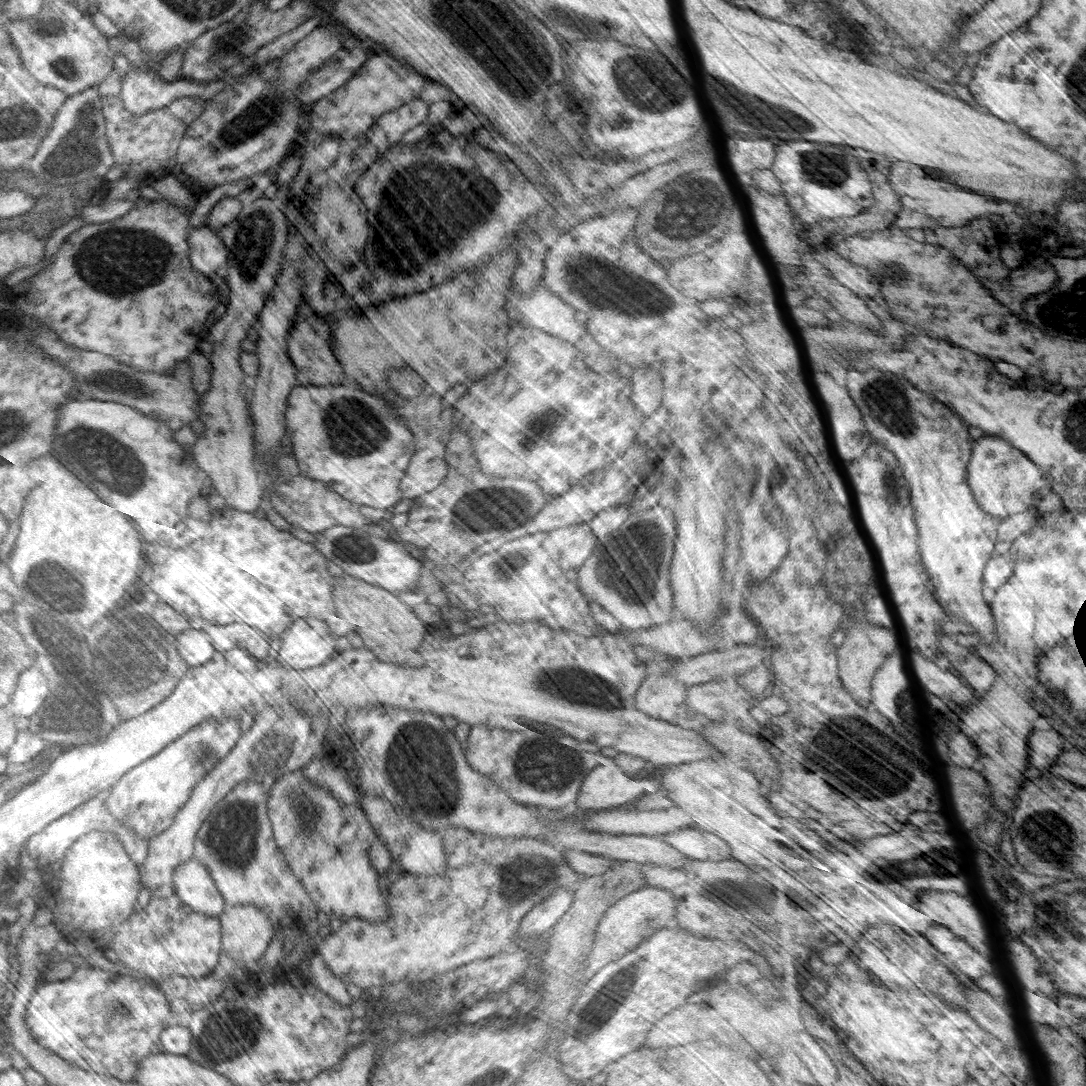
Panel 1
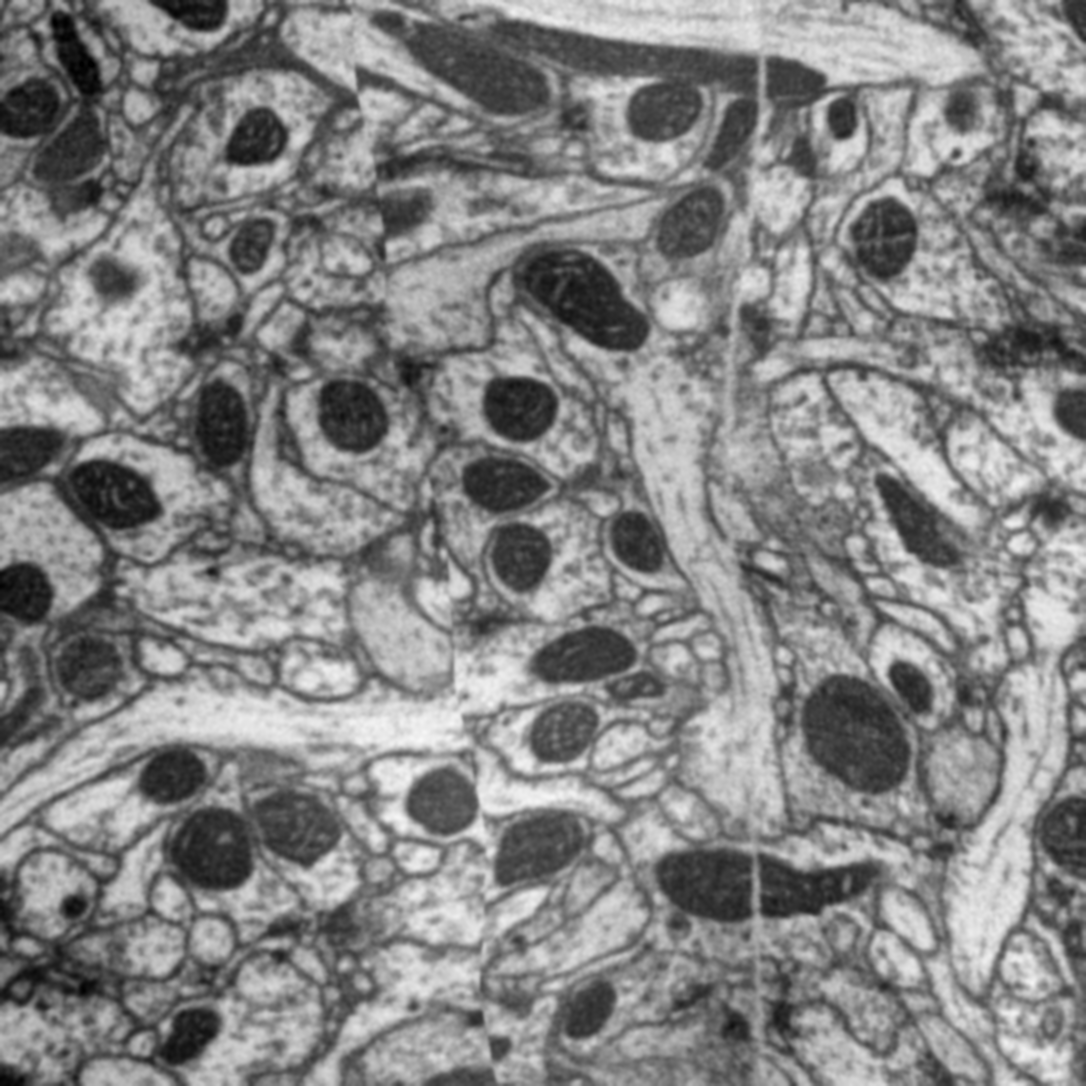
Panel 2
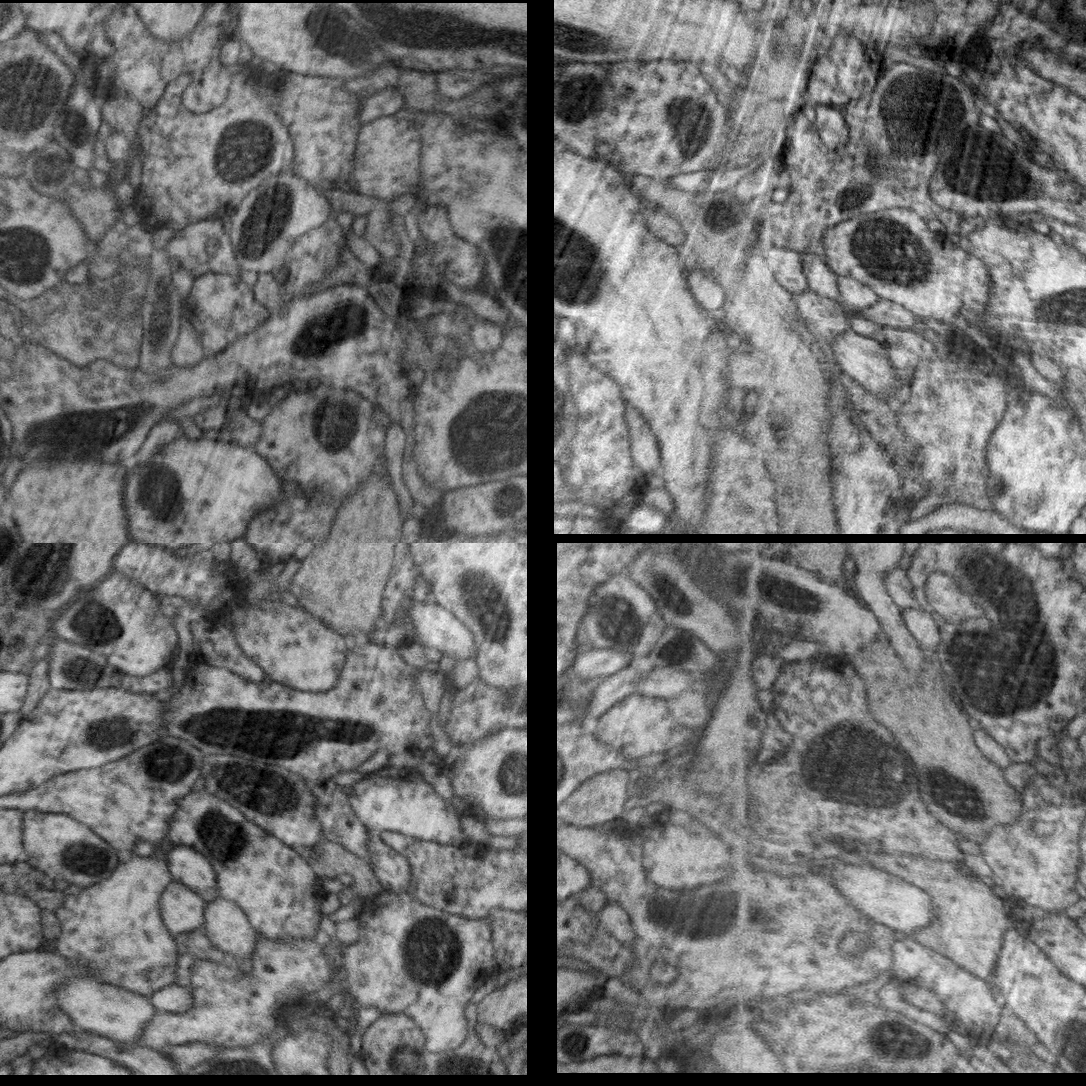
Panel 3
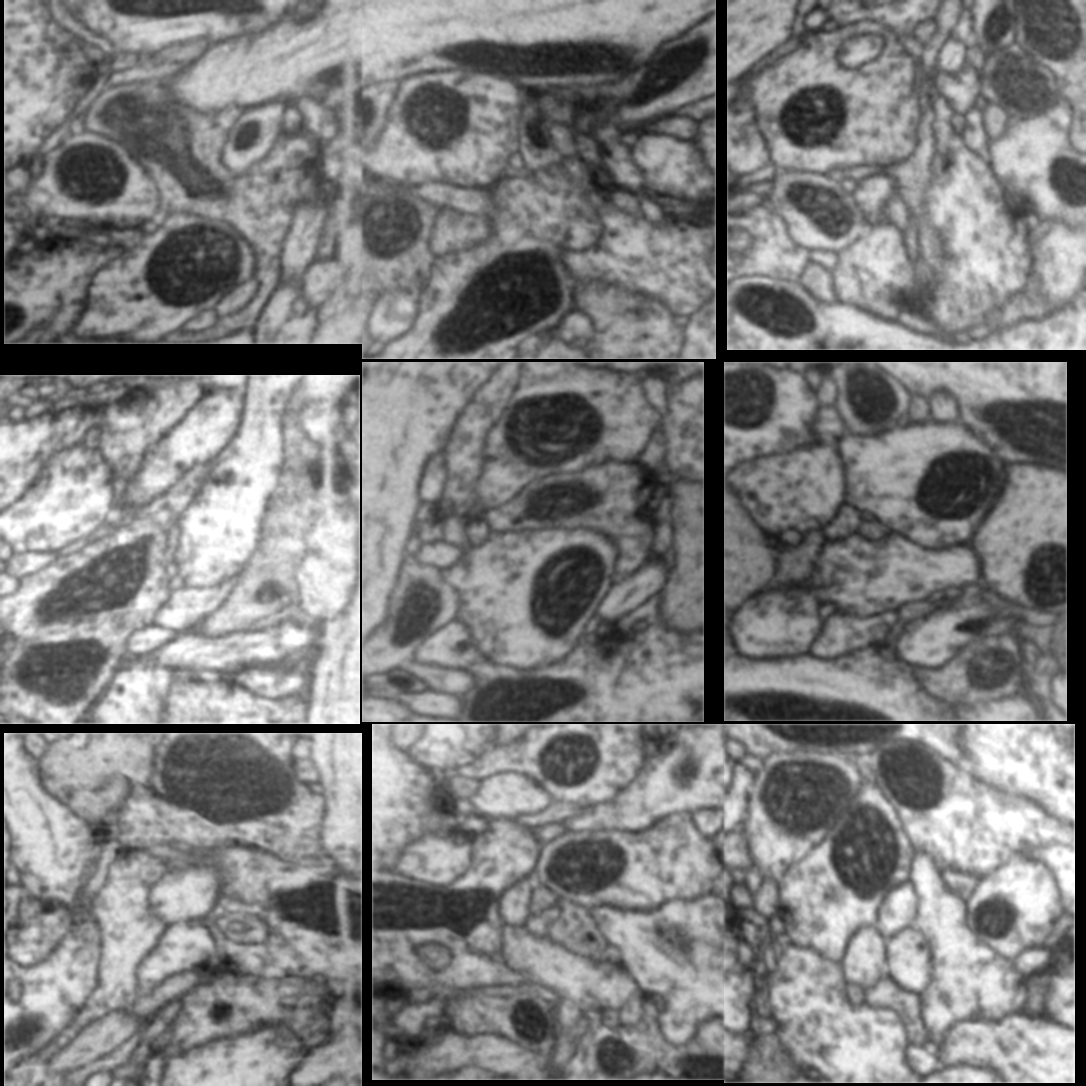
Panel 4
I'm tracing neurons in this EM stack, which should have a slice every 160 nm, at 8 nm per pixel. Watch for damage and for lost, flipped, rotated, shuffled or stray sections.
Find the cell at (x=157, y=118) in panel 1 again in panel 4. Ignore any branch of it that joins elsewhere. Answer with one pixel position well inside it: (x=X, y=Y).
(x=962, y=90)

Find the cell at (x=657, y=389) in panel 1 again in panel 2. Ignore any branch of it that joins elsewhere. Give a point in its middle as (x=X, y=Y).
(x=615, y=432)

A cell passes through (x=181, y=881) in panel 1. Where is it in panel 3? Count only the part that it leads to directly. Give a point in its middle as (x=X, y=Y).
(x=189, y=868)

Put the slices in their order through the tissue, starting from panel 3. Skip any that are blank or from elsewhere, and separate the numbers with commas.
3, 4, 2, 1

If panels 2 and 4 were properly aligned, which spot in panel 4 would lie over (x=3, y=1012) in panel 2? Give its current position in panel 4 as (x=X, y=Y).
(x=1055, y=1031)

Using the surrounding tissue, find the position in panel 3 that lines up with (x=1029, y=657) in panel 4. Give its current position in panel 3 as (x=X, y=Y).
(x=52, y=659)

